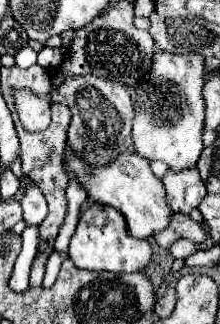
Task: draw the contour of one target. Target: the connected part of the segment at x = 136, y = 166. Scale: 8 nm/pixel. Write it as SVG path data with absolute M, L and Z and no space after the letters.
M71 153L69 157L63 159L63 165L75 171L79 183L85 187L91 199L103 205L111 205L123 213L123 217L127 219L127 231L131 237L149 239L157 235L157 231L163 231L165 227L169 227L169 219L173 211L169 211L169 205L165 203L165 187L153 175L149 167L149 159L143 159L137 153L123 153L117 161L109 163L107 167L89 169L85 161L81 161L79 157L75 157L75 153Z

